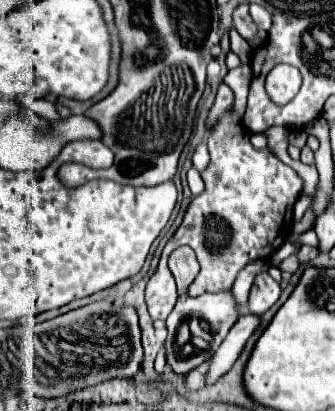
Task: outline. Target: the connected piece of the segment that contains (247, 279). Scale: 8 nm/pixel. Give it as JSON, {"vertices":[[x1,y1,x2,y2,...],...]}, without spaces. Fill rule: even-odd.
{"vertices":[[252,262,248,264,236,278,234,286,232,286,232,294,236,296,236,302,238,302,238,310,240,310,240,316,246,312,246,302,248,302,248,292,250,292,250,286,254,282,254,274,260,272,260,270,266,270,268,268,268,262]]}

